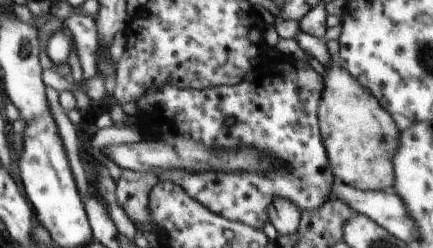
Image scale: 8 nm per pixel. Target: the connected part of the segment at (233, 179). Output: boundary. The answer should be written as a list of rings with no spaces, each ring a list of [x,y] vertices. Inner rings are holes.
[[[290,54],[259,62],[259,67],[246,74],[237,85],[220,85],[209,89],[180,90],[172,85],[151,87],[136,102],[143,107],[142,118],[150,116],[148,124],[156,124],[154,112],[174,120],[176,134],[203,142],[210,149],[235,149],[254,147],[282,163],[278,171],[268,173],[230,173],[229,171],[201,171],[198,173],[167,171],[162,175],[123,169],[115,183],[115,197],[137,227],[155,232],[148,218],[148,198],[154,185],[164,179],[180,184],[181,189],[196,199],[211,213],[220,214],[229,221],[241,222],[262,229],[268,219],[268,206],[274,197],[291,200],[300,212],[317,209],[330,199],[333,173],[329,167],[325,145],[321,141],[317,106],[324,92],[324,79],[310,67]],[[158,100],[166,100],[158,102]]]

